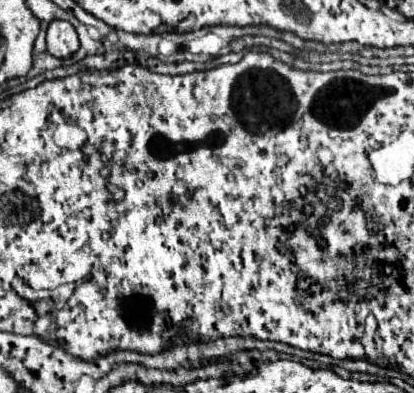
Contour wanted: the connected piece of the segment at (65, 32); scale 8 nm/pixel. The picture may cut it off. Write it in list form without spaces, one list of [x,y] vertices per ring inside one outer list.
[[[52,21],[46,39],[48,39],[48,53],[58,59],[68,59],[80,47],[78,33],[68,21]]]

